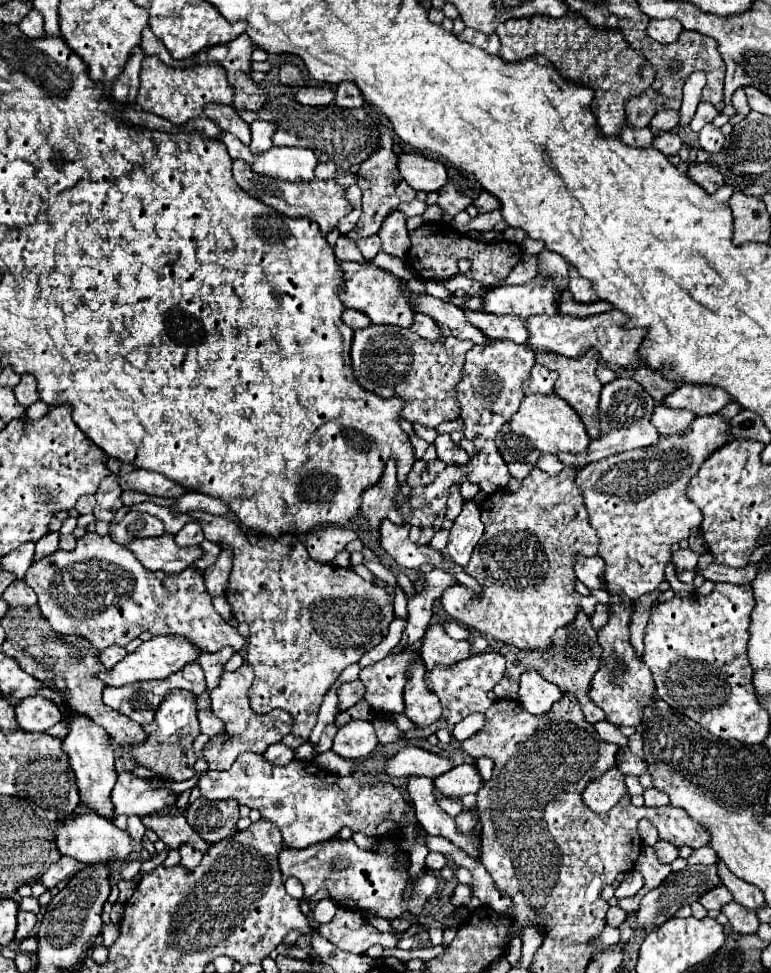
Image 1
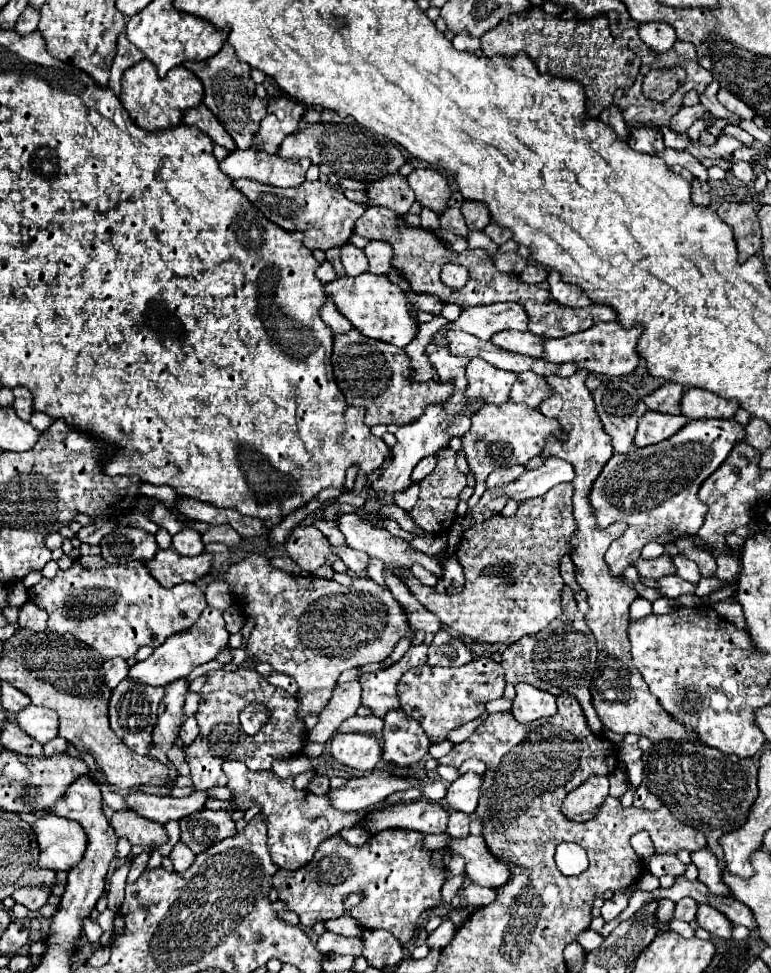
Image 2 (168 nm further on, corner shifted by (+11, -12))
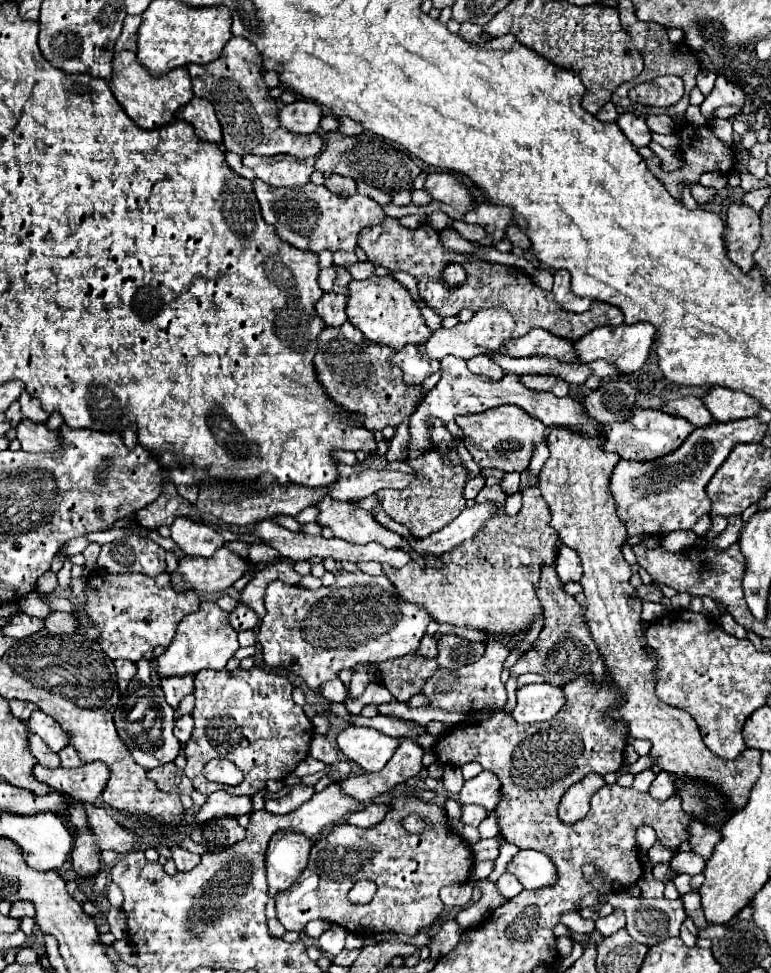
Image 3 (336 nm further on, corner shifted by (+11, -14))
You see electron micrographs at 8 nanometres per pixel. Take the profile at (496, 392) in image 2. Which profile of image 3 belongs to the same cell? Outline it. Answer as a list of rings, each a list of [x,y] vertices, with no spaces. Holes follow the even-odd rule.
[[[481,354],[481,356],[475,356],[471,360],[467,360],[469,368],[475,372],[475,374],[483,374],[491,380],[501,380],[505,376],[505,370],[501,366],[497,366],[489,356]]]

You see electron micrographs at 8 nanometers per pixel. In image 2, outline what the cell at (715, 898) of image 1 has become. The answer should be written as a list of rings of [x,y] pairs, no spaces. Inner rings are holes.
[[[683,898],[675,904],[673,918],[681,918],[685,922],[691,922],[691,920],[695,920],[695,914],[697,914],[697,902],[693,898]]]

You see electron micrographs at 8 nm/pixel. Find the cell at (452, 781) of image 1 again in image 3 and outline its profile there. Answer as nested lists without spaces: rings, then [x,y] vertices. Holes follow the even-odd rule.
[[[483,770],[479,776],[471,780],[465,780],[459,792],[461,804],[477,804],[483,806],[487,812],[493,812],[497,800],[499,800],[499,780],[489,770]]]

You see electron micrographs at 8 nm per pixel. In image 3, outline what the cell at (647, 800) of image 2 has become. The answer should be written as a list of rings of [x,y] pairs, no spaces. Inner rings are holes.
[[[659,772],[649,788],[649,796],[661,802],[673,796],[673,776],[669,772]]]

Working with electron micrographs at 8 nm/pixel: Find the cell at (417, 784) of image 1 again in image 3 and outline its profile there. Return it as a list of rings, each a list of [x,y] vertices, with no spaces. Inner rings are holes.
[[[519,850],[519,854],[507,864],[507,872],[517,876],[527,890],[549,886],[557,878],[557,868],[549,856],[535,850]]]

